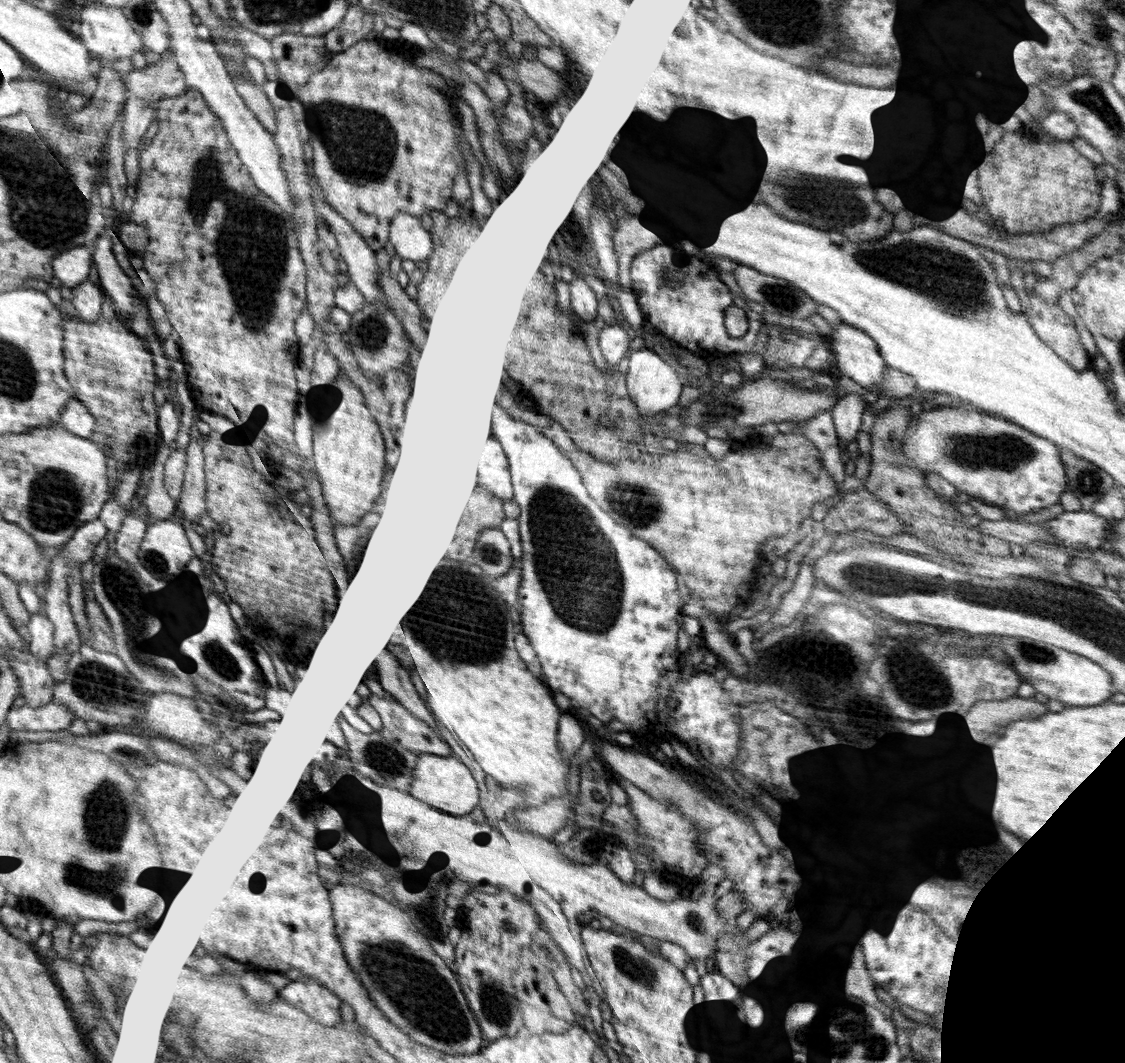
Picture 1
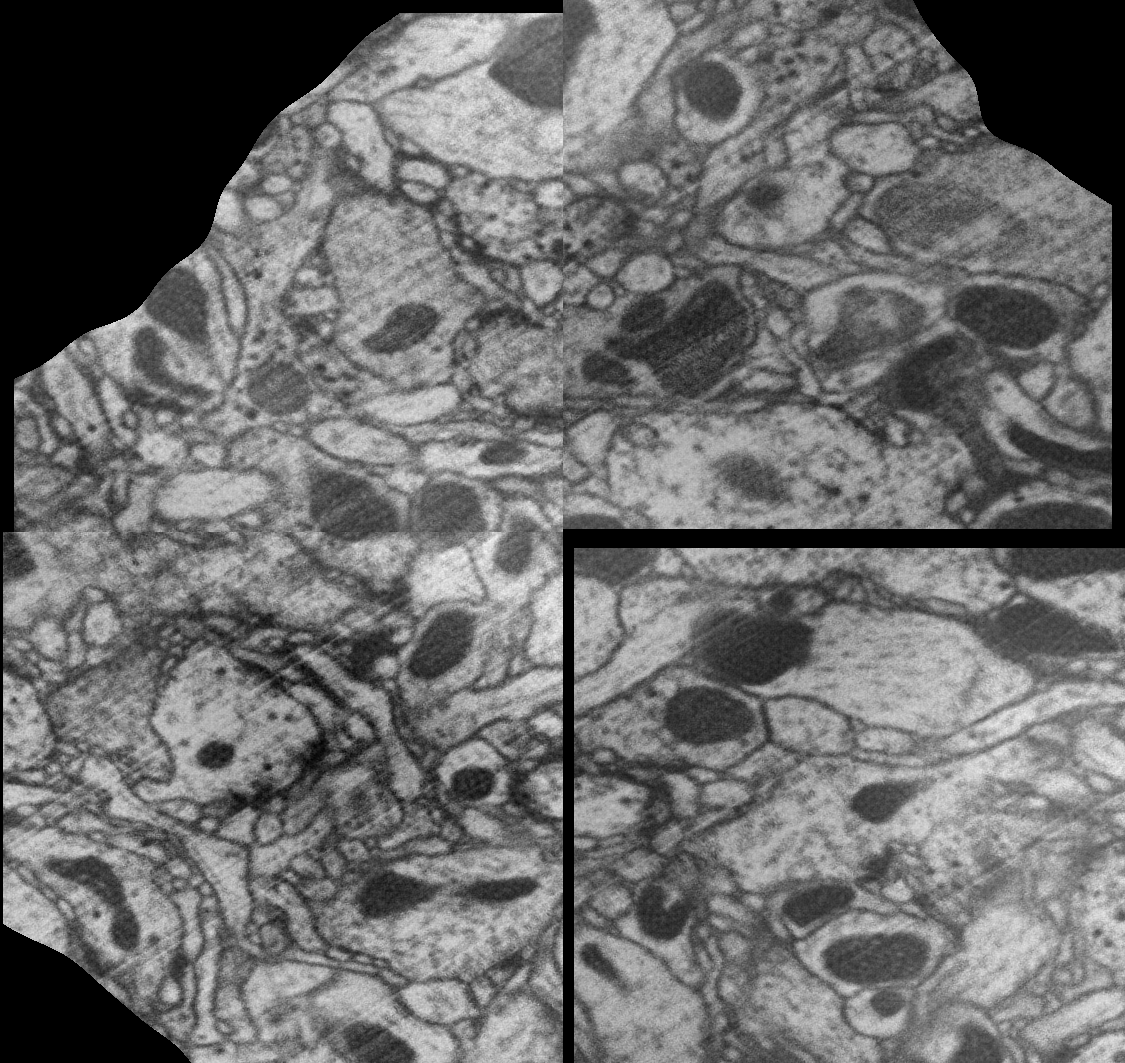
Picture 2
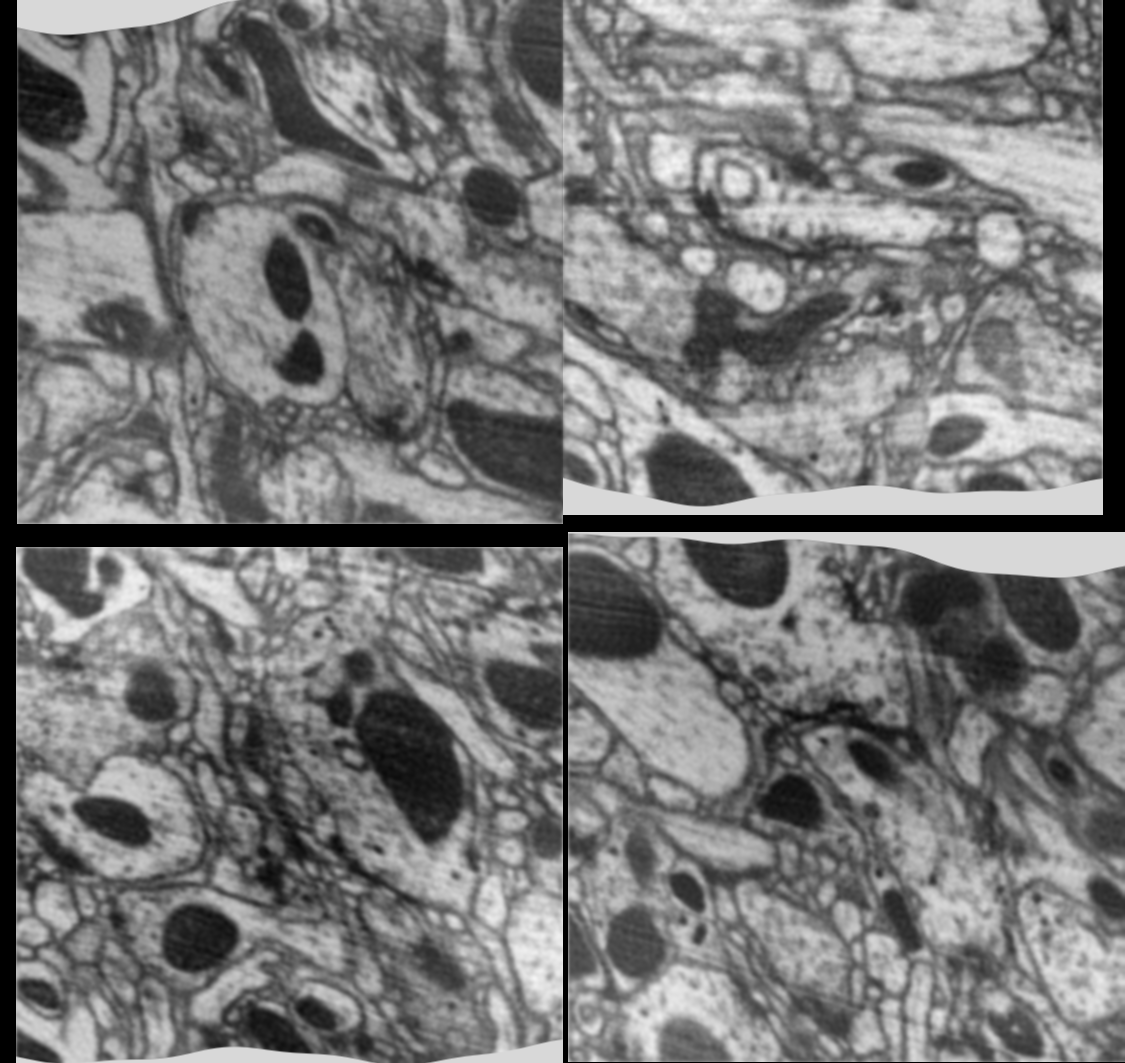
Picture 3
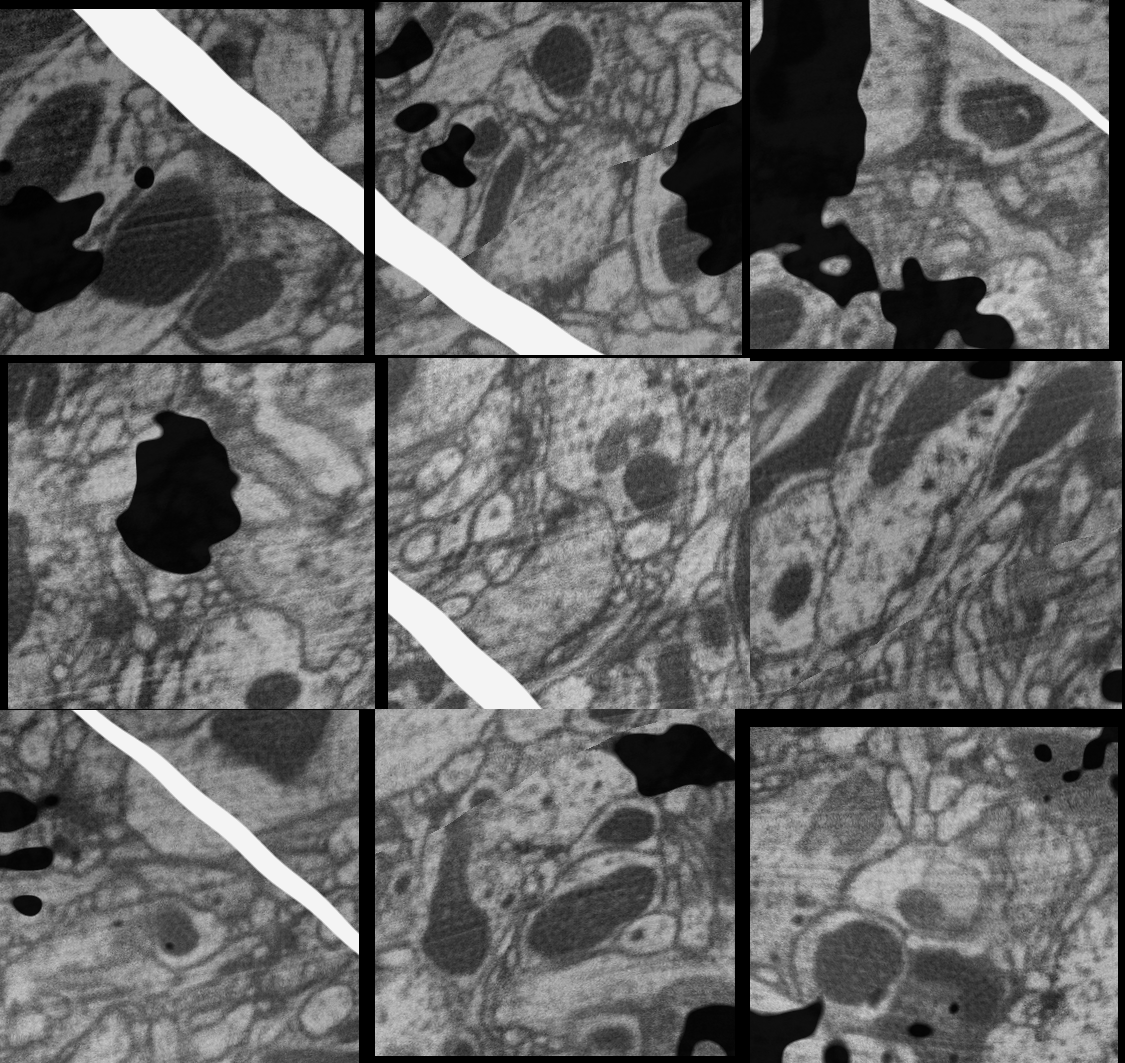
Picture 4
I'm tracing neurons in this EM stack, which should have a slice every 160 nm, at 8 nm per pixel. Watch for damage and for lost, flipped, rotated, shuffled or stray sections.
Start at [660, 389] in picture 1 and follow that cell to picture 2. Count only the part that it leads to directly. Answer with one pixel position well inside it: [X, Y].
[651, 271]

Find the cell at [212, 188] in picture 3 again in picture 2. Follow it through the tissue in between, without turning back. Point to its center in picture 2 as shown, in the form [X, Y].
[445, 1001]

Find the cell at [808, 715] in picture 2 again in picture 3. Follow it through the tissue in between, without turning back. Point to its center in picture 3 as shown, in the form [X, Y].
[578, 735]

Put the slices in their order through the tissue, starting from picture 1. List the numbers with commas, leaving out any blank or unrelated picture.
1, 3, 4, 2

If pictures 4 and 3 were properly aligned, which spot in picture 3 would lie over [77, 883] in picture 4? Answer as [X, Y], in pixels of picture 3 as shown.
[1071, 109]

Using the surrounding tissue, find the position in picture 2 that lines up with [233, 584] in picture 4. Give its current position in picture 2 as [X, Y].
[174, 645]

